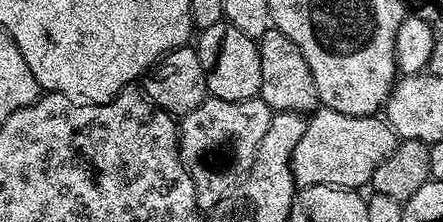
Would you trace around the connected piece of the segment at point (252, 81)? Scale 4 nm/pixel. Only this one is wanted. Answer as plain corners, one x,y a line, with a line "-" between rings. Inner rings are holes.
227,20
199,31
194,45
198,60
202,60
202,72
206,72
206,88
211,97
218,100
250,100
257,97
262,84
262,64
257,39
238,32

